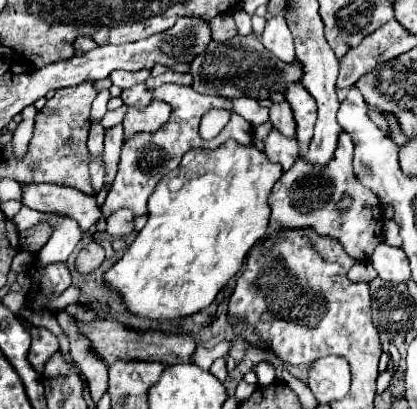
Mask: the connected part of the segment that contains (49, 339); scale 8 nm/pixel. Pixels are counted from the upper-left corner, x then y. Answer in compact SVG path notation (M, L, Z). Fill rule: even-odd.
M32 326L30 334L31 345L27 358L33 364L33 368L41 374L45 364L47 364L47 360L55 352L59 352L59 342L57 342L57 336L46 328Z

